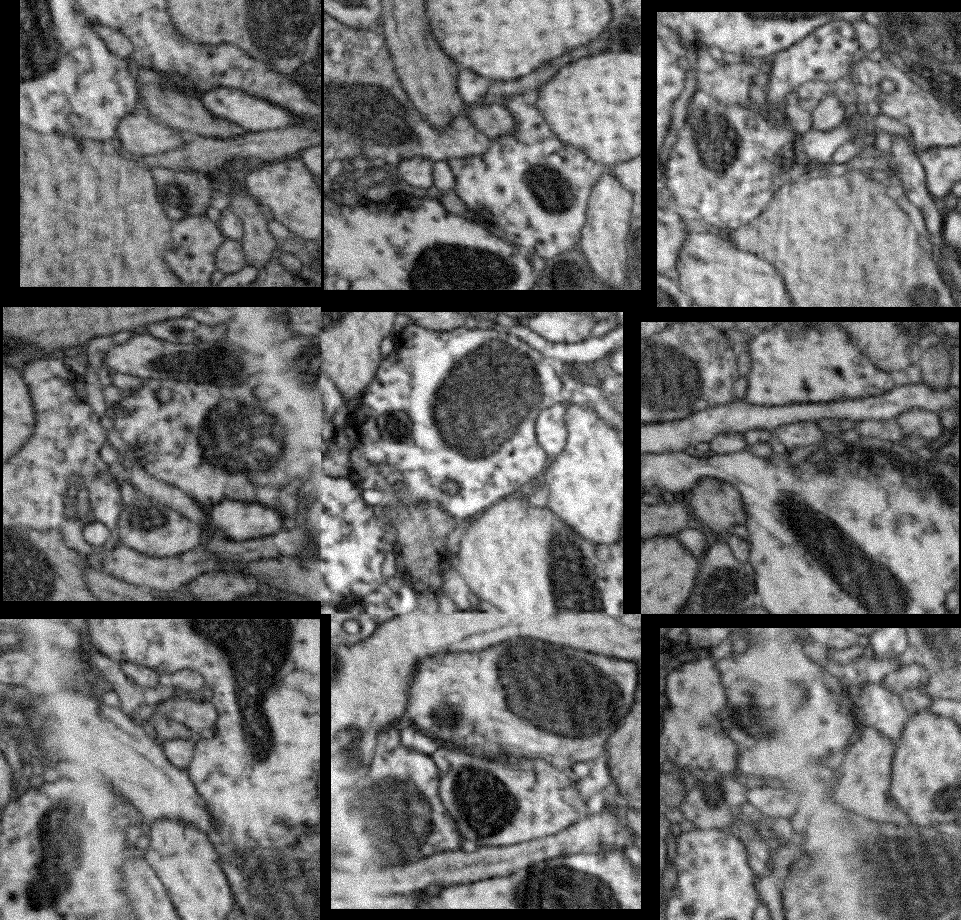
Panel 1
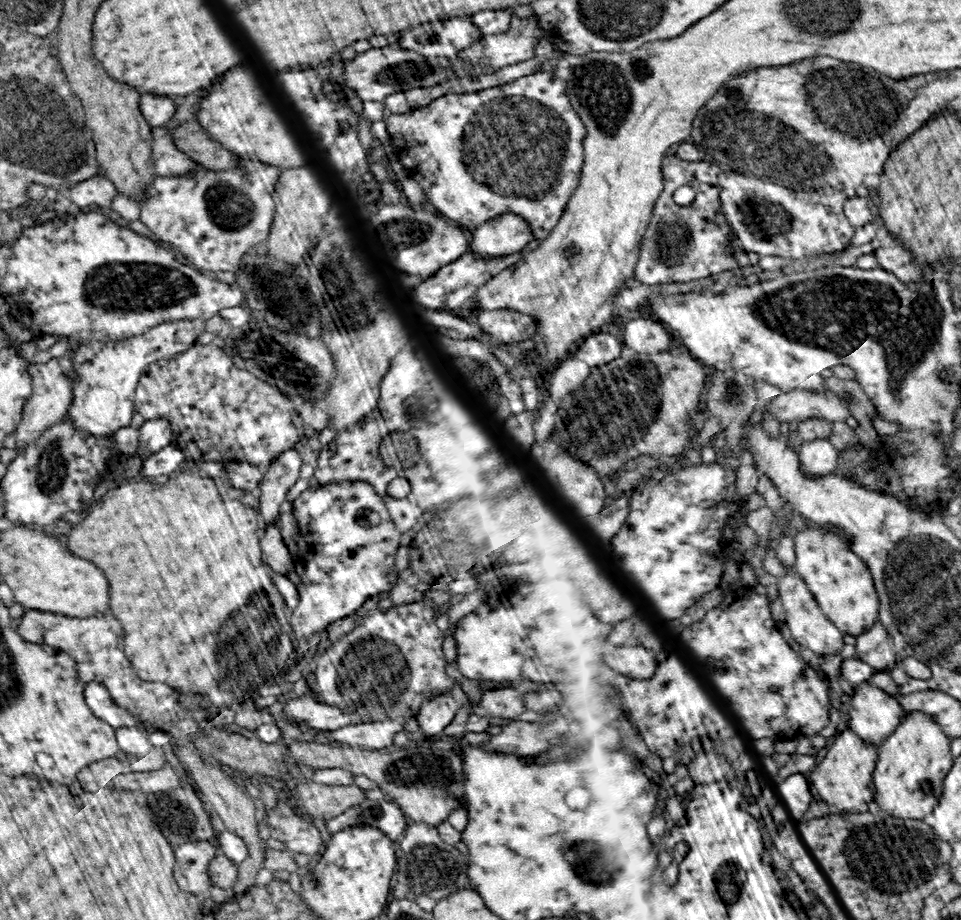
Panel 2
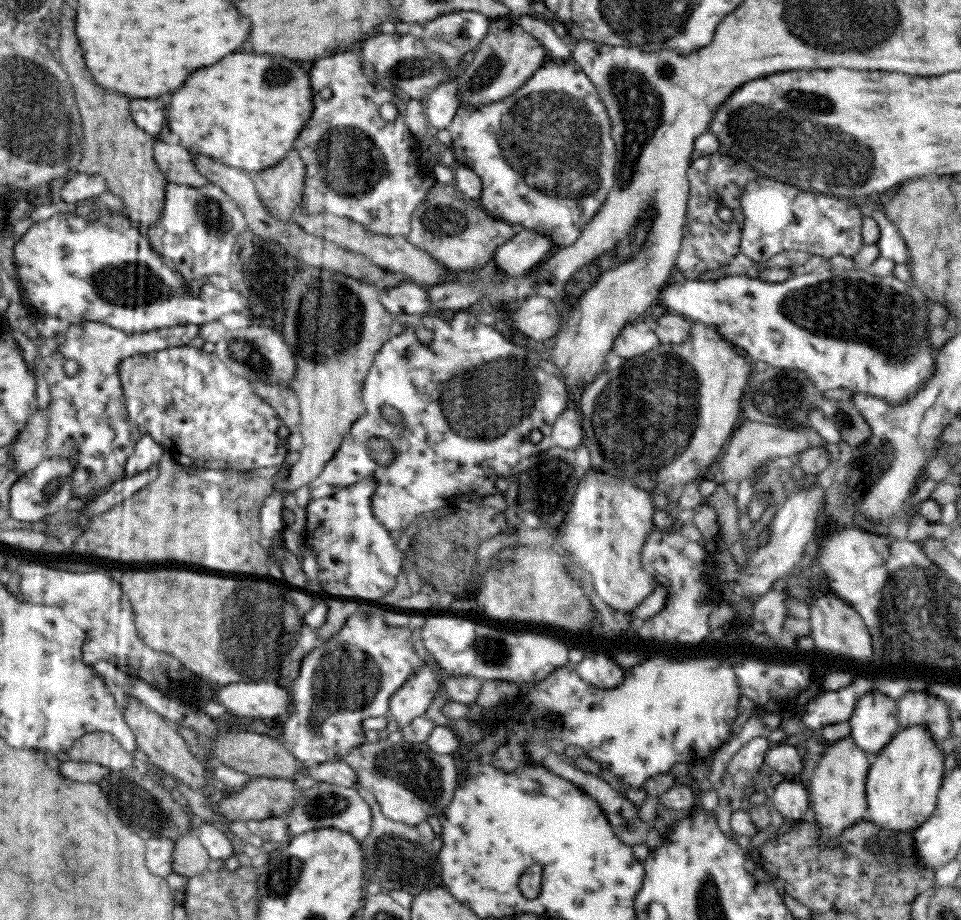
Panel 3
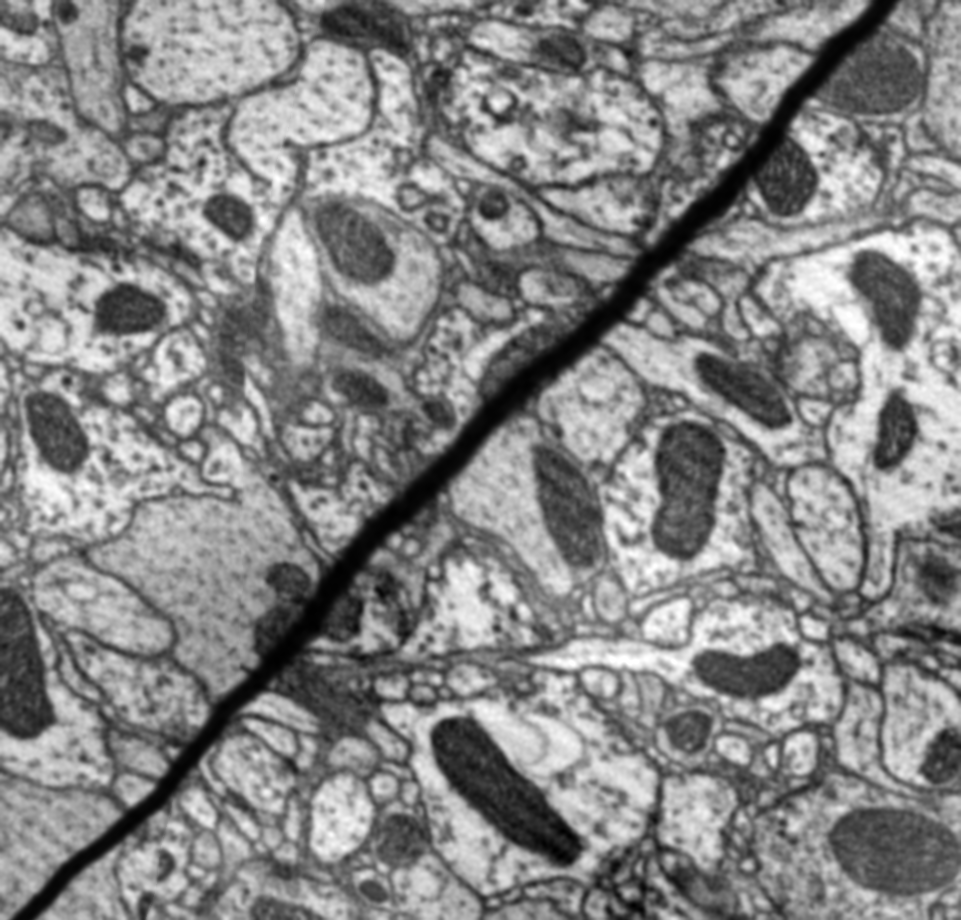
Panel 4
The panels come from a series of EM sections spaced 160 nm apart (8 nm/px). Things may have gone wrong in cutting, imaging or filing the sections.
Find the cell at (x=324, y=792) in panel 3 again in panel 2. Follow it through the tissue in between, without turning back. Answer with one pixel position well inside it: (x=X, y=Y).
(x=385, y=816)

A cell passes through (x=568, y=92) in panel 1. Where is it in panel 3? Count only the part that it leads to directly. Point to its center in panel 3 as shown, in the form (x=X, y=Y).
(x=246, y=111)

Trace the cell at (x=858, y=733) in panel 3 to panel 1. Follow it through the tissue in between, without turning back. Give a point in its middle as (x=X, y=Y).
(x=884, y=710)

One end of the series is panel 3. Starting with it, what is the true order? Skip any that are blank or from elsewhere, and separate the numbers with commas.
3, 2, 1, 4

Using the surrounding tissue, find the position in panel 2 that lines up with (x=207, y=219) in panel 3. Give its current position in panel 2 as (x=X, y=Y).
(x=217, y=217)

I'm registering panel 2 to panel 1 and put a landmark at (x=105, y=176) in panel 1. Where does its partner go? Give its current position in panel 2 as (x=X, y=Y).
(x=107, y=798)

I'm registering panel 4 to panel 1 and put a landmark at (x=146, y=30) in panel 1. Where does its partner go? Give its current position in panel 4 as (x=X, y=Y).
(x=136, y=691)

